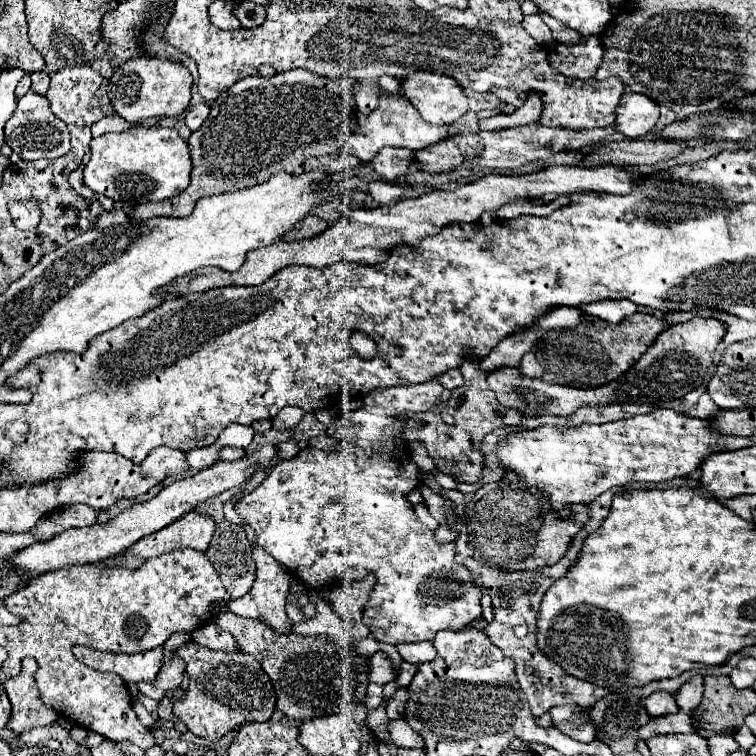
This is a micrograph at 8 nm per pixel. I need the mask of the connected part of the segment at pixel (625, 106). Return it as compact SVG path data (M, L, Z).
M623 93L615 129L627 139L643 139L659 119L659 105L641 93Z

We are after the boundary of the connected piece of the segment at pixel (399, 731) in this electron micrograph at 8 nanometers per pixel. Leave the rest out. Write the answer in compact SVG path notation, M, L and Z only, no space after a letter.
M397 719L391 721L389 725L389 739L395 747L423 747L423 739L421 735L409 727L409 723L405 719Z

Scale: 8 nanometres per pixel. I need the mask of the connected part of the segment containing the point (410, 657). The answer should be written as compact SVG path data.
M419 641L419 643L401 643L397 645L403 661L407 663L415 663L415 665L421 665L421 663L427 663L427 661L433 661L435 659L435 647L431 641Z

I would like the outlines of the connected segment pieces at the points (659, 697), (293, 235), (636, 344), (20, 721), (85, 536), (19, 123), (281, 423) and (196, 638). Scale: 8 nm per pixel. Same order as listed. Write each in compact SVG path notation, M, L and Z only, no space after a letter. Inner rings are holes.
M657 691L657 693L651 693L647 699L645 699L645 709L651 717L661 717L661 715L669 715L669 713L677 713L679 707L673 699L671 693L667 691Z
M309 215L305 217L301 223L297 223L297 231L291 231L289 235L285 235L285 241L303 241L303 239L311 239L319 233L323 233L329 227L329 223L321 217Z
M635 313L621 325L609 325L597 317L583 315L575 329L551 329L535 345L535 357L545 367L541 379L577 389L605 385L625 373L649 349L649 345L667 325L669 323L665 319L657 319L645 313Z
M25 659L21 675L5 681L5 689L13 705L9 729L15 733L25 733L33 727L41 727L57 719L57 711L41 701L39 689L33 679L35 669L37 663L33 659Z
M259 445L253 451L253 455L249 455L249 457L241 457L241 459L229 461L229 463L227 461L217 461L213 467L209 467L205 471L199 471L195 475L173 481L171 485L163 487L153 499L149 499L145 503L139 503L139 505L133 505L131 509L119 513L113 521L93 523L91 527L83 527L83 529L67 529L61 535L53 537L51 541L35 543L35 545L31 545L23 551L17 551L17 555L11 557L11 563L15 563L19 569L23 569L27 579L33 579L33 577L37 577L41 573L47 573L47 571L53 571L53 569L71 567L71 565L85 565L85 563L97 563L97 561L103 561L107 557L119 555L127 547L137 543L141 537L147 537L147 535L171 525L175 519L183 517L185 513L189 513L191 509L201 505L203 501L207 501L211 497L217 497L227 489L243 485L257 471L273 469L277 465L277 455L279 455L277 445Z
M29 91L21 99L17 99L17 109L13 117L5 123L5 143L13 149L13 153L19 153L25 161L57 159L71 149L67 125L51 113L49 99L35 91Z
M287 407L285 411L281 411L281 415L273 421L273 427L281 427L281 429L291 429L291 427L295 427L299 421L301 421L301 417L303 417L303 411L301 409L291 409L291 407Z
M214 623L202 625L192 632L192 641L208 647L213 650L220 651L239 651L233 635L225 632Z

